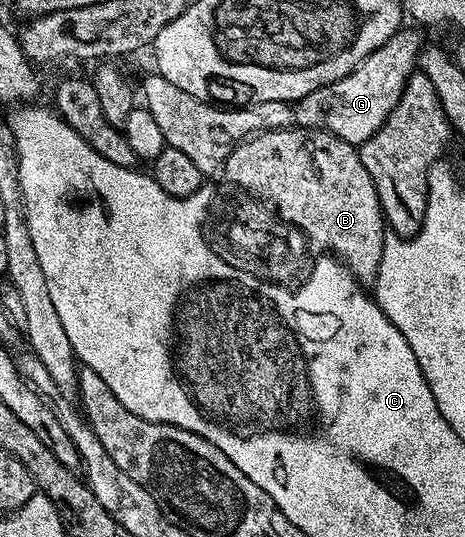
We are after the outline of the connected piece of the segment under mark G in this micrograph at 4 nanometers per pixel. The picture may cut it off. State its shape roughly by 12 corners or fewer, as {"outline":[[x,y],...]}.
{"outline":[[397,32],[350,74],[295,101],[295,123],[357,146],[417,71]]}

